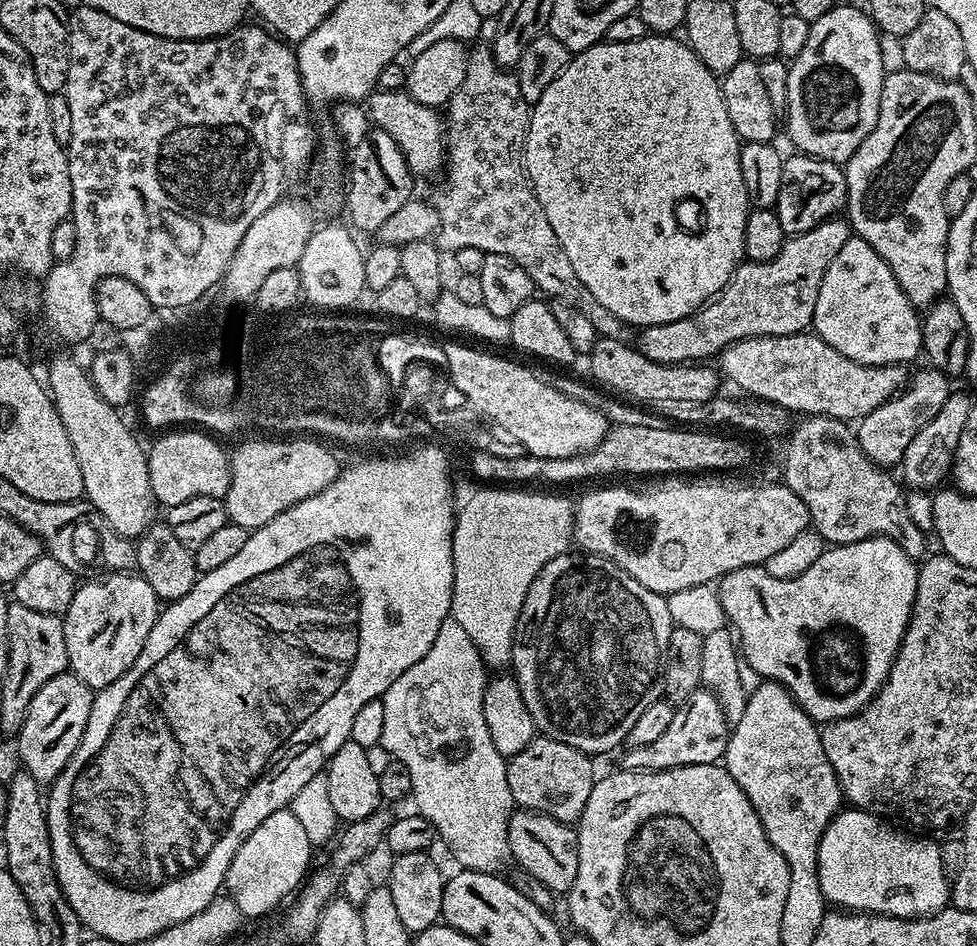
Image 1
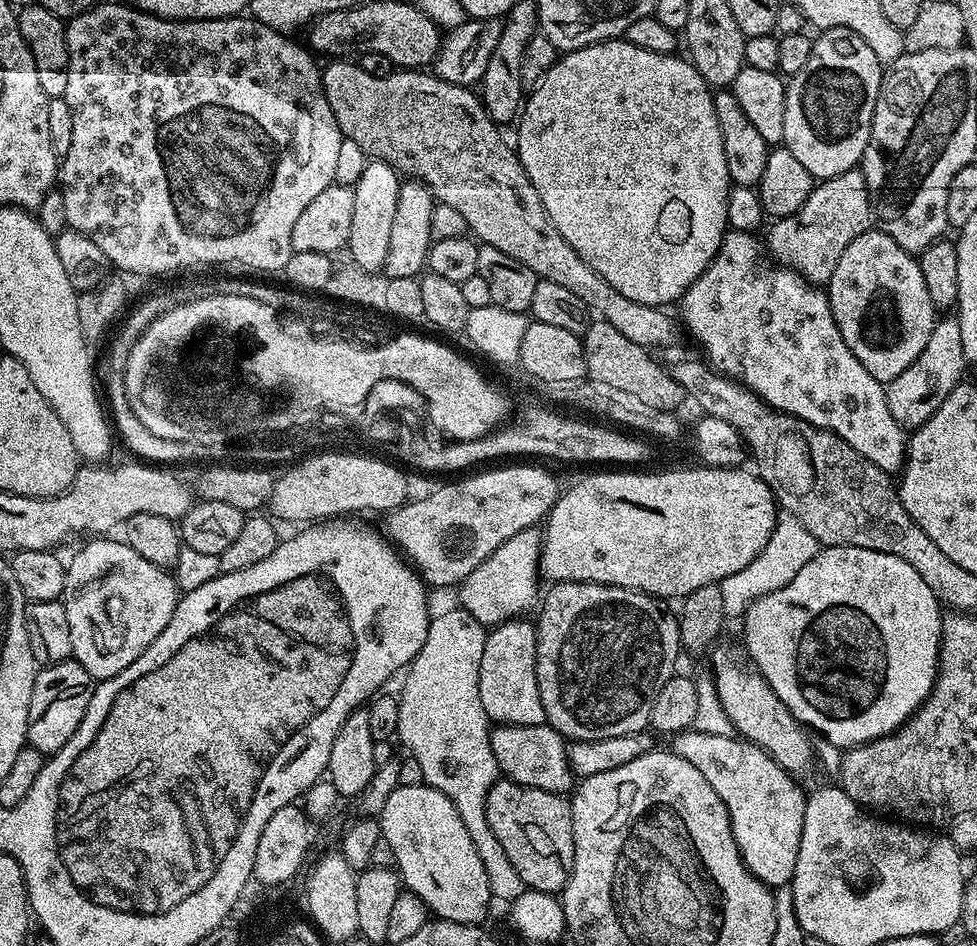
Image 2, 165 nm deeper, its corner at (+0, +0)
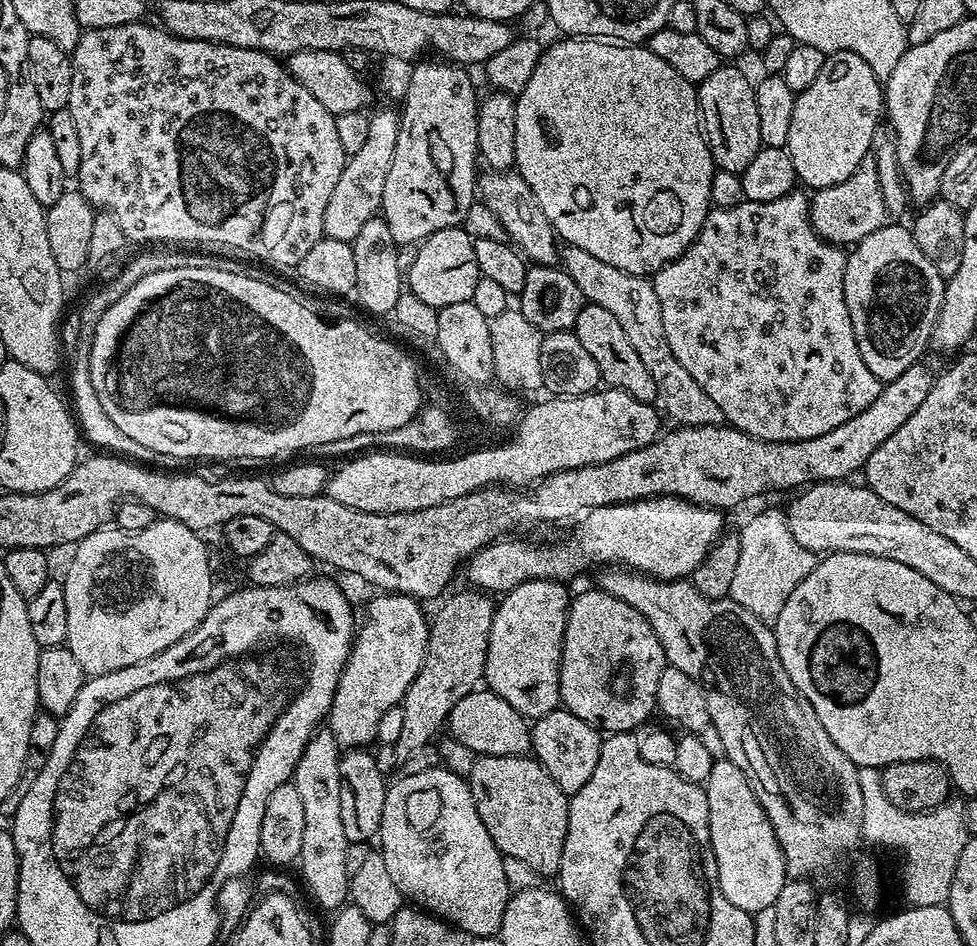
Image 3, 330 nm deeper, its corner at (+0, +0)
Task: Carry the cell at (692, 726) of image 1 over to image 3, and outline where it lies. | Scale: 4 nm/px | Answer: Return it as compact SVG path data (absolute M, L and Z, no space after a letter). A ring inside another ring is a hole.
M562 706L556 711L539 717L531 725L531 755L539 760L540 765L558 782L558 786L566 793L582 790L586 782L590 782L590 774L594 774L594 766L598 766L601 733L594 726L582 722L582 718L574 718Z

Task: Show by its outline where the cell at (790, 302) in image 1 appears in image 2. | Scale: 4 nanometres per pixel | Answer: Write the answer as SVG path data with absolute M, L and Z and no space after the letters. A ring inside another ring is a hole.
M854 167L849 172L838 174L829 180L821 180L813 187L810 198L794 210L794 214L779 217L776 224L766 236L766 248L772 251L772 256L777 265L793 268L799 276L804 276L811 284L817 286L827 285L828 280L834 274L834 266L838 266L838 258L846 251L846 246L858 238L858 234L869 231L873 227L874 217L872 214L872 203L868 197L868 187L863 171L859 167Z

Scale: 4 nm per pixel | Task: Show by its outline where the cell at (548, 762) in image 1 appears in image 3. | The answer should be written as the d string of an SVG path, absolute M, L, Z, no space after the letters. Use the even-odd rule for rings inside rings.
M477 690L466 694L454 710L450 710L446 721L446 732L453 740L457 740L466 750L476 756L526 756L532 750L532 730L529 721L518 710L506 702L506 698L498 698L498 694L487 690Z

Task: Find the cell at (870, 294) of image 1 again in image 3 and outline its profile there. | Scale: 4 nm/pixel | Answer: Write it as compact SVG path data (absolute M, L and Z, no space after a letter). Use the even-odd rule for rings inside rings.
M889 222L884 227L874 230L874 234L866 234L848 252L848 261L844 271L844 293L846 294L846 310L850 310L850 326L854 326L854 338L858 342L858 354L862 354L862 362L870 366L870 374L874 374L882 382L898 378L902 370L921 359L925 351L929 351L932 342L934 322L938 318L938 310L942 306L945 277L934 270L934 262L918 250L918 242L914 242L911 227L900 222Z

